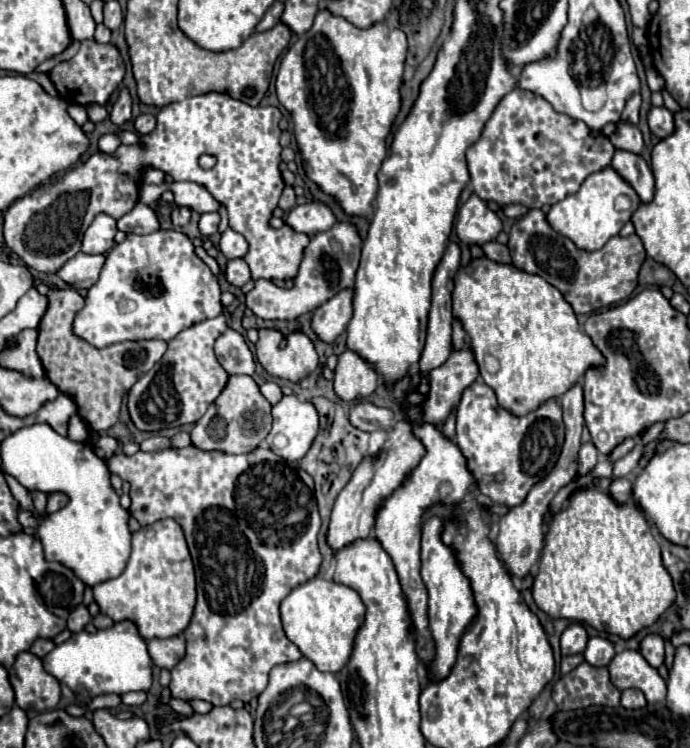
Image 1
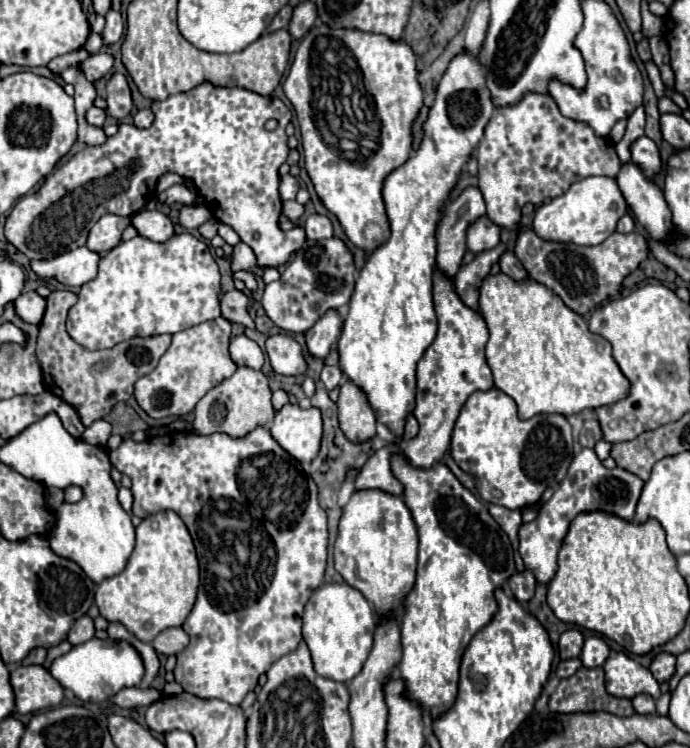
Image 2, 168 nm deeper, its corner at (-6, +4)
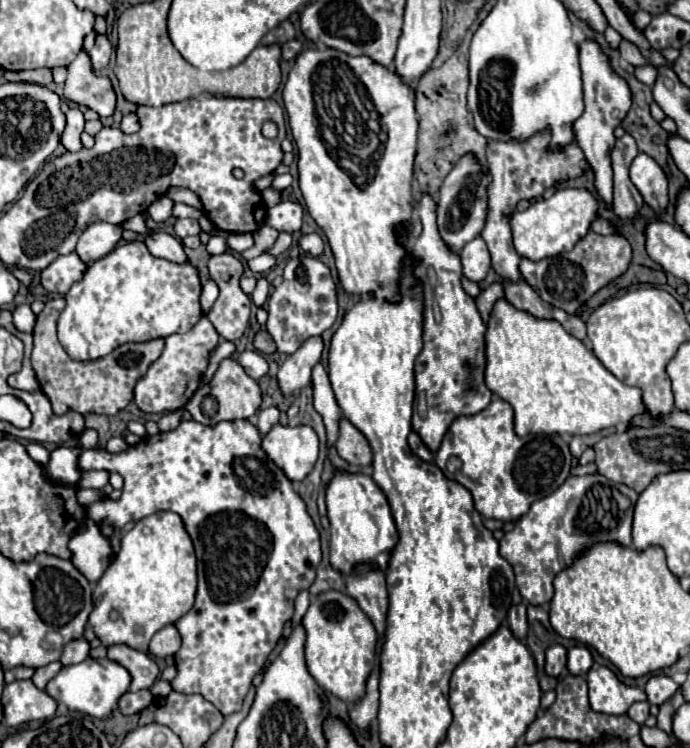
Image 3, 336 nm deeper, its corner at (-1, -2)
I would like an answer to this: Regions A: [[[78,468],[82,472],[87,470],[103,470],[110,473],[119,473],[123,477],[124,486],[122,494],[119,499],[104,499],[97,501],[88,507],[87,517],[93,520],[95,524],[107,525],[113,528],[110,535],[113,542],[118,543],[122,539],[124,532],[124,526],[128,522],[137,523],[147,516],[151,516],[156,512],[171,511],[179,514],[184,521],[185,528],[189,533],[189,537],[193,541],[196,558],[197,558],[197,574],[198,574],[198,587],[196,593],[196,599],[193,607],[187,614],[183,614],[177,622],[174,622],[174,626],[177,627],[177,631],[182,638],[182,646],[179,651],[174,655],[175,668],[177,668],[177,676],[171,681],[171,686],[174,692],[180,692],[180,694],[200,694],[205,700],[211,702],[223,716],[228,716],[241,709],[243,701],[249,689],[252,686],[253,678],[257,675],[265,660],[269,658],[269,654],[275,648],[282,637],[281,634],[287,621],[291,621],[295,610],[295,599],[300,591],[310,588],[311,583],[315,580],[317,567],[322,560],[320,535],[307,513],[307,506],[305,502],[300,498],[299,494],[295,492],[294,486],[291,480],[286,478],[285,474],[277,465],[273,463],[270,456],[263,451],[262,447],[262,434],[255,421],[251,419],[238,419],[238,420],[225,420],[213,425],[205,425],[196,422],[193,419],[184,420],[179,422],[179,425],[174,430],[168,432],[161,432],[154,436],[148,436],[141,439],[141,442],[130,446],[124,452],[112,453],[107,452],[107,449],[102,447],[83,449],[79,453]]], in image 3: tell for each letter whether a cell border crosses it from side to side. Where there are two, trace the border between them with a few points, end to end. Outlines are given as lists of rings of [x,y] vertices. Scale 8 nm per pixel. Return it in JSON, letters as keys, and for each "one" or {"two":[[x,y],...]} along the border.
{"A":"one"}

